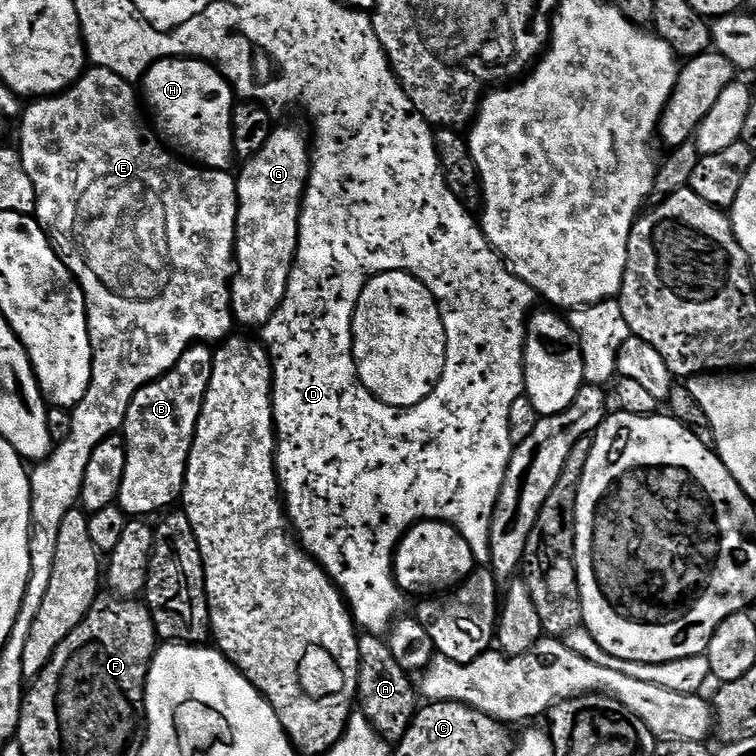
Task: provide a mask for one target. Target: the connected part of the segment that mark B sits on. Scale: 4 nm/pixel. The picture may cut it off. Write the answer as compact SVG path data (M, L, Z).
M207 344L192 345L165 376L134 394L122 429L126 474L122 474L118 501L120 509L130 518L152 518L148 516L171 509L175 505L172 503L183 497L194 430L210 386L212 354L213 349Z

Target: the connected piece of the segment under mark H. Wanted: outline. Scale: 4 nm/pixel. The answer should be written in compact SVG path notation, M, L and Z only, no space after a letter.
M191 58L159 60L144 76L142 87L142 100L155 131L177 153L205 168L233 167L232 160L237 159L232 133L234 93L216 65Z

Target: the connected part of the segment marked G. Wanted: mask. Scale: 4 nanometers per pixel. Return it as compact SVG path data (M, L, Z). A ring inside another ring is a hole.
M273 127L266 146L256 156L243 161L244 169L236 176L238 190L238 222L236 223L236 270L232 274L232 319L237 325L263 329L266 322L278 310L286 294L292 263L296 261L298 238L300 237L300 211L308 175L312 169L310 140L296 128Z

